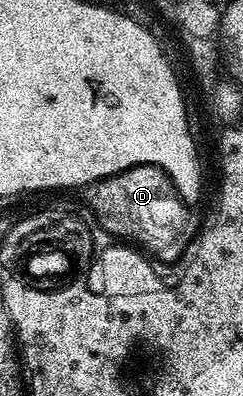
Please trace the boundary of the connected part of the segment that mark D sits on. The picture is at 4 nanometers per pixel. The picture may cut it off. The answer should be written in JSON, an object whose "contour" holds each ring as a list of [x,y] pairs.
{"contour":[[[138,164],[135,168],[126,168],[116,176],[106,176],[104,180],[94,180],[82,189],[85,208],[91,212],[94,223],[99,223],[116,241],[130,242],[138,246],[148,257],[156,261],[164,260],[171,264],[182,261],[187,245],[195,239],[199,228],[199,216],[188,201],[180,198],[171,179],[157,164]]]}

